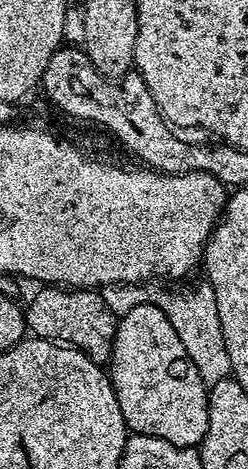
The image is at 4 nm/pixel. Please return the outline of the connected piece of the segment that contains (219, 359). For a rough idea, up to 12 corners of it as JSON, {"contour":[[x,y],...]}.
{"contour":[[207,280],[184,289],[104,285],[116,318],[156,305],[205,383],[231,376]]}

